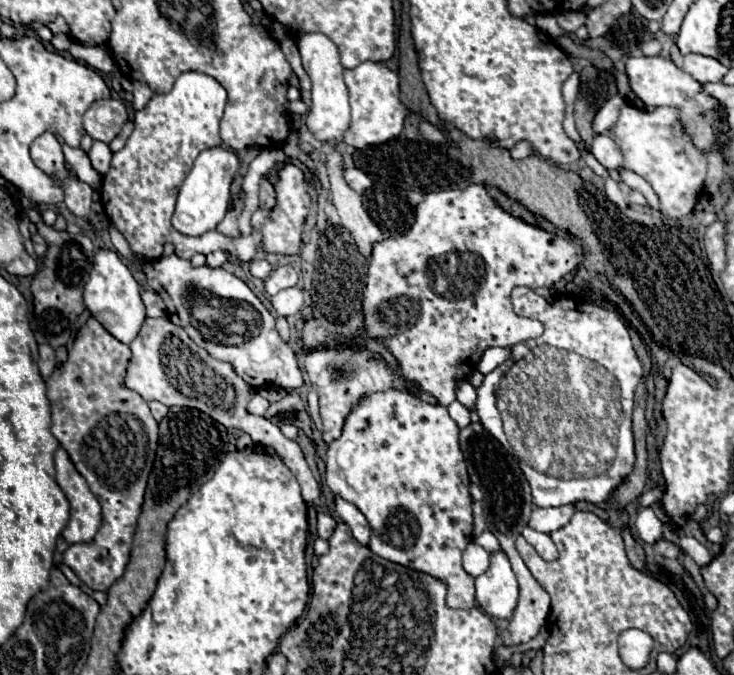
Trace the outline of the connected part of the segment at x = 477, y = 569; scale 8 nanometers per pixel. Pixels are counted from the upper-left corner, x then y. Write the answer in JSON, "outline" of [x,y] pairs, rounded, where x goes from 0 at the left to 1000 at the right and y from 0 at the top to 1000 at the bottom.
{"outline":[[[642,803],[631,818],[631,841],[644,856],[655,853],[666,841],[666,821],[647,803]]]}

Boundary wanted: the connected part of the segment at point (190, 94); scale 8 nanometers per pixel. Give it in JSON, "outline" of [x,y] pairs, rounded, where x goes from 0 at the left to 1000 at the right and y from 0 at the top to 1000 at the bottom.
{"outline":[[[249,107],[241,119],[233,136],[225,139],[211,139],[203,154],[195,163],[187,163],[181,172],[181,196],[173,204],[168,222],[154,228],[151,237],[151,249],[143,258],[143,264],[138,267],[138,299],[140,299],[140,311],[143,320],[151,326],[151,332],[170,350],[170,356],[176,359],[178,370],[187,376],[195,376],[206,385],[217,382],[222,373],[222,361],[225,359],[236,359],[238,361],[238,376],[244,382],[257,385],[266,376],[285,376],[293,370],[315,370],[320,373],[328,385],[342,385],[350,370],[356,370],[358,364],[358,335],[366,326],[369,311],[366,308],[350,308],[350,314],[345,317],[345,341],[339,350],[331,353],[307,353],[298,350],[298,344],[279,344],[277,353],[260,353],[260,350],[249,350],[244,344],[238,344],[238,338],[233,335],[233,320],[236,320],[236,308],[238,308],[238,296],[241,296],[241,284],[244,284],[244,273],[252,267],[255,255],[263,246],[263,237],[271,231],[271,225],[277,225],[277,219],[301,213],[298,204],[298,181],[304,172],[304,160],[309,154],[309,133],[287,113],[274,110],[274,107]]]}

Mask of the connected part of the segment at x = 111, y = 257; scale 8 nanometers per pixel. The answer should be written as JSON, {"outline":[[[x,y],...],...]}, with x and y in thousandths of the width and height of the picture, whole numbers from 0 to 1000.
{"outline":[[[135,370],[127,385],[127,400],[124,412],[116,421],[116,453],[124,462],[127,471],[132,471],[140,486],[157,498],[168,510],[178,510],[178,504],[189,495],[189,486],[198,474],[198,453],[189,439],[189,421],[178,409],[176,397],[165,388],[159,373],[151,370]]]}

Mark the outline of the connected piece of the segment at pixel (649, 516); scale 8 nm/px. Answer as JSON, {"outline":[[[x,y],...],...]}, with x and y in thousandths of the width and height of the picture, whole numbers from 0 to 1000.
{"outline":[[[876,753],[865,767],[865,788],[876,803],[892,806],[898,797],[903,797],[903,773],[887,753]]]}

